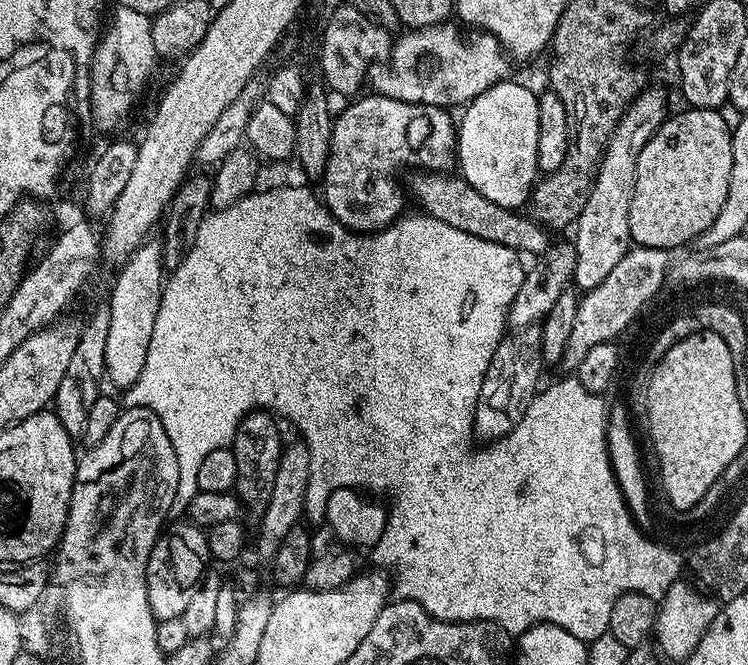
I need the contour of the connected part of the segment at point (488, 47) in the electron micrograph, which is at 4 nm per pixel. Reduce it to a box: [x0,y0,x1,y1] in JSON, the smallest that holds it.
[367,23,505,109]

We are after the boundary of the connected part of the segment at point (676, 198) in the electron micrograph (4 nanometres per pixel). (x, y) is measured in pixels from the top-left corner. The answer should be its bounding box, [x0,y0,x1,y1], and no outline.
[630,107,732,249]

